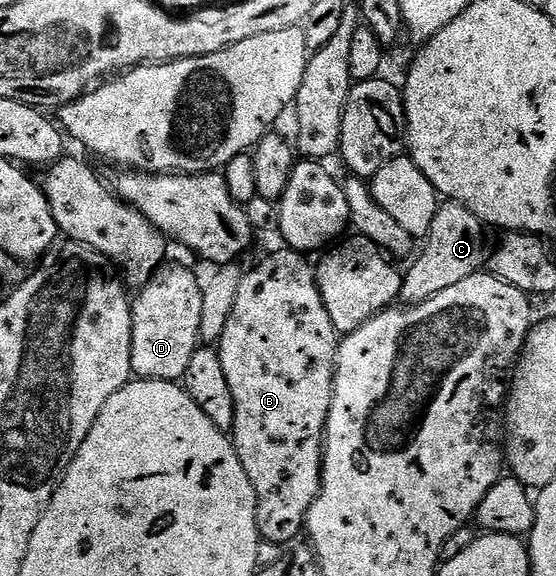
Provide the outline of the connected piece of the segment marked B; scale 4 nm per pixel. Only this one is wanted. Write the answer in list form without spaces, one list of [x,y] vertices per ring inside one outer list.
[[[282,248],[283,250],[279,250],[276,254],[271,254],[267,259],[264,260],[263,263],[260,264],[259,267],[256,268],[255,271],[248,273],[246,277],[244,277],[243,283],[241,284],[241,288],[237,292],[237,304],[233,304],[233,310],[229,315],[228,323],[225,324],[224,334],[219,338],[217,343],[217,349],[219,355],[221,356],[221,368],[225,368],[225,377],[229,380],[229,392],[233,392],[233,404],[235,405],[235,428],[233,431],[233,441],[235,443],[235,451],[237,452],[237,456],[241,460],[241,468],[245,468],[245,476],[249,476],[249,480],[253,484],[253,492],[257,496],[257,524],[259,525],[259,537],[260,539],[269,541],[269,542],[277,542],[280,544],[286,544],[286,542],[291,542],[294,540],[298,534],[301,534],[301,531],[304,529],[307,513],[309,512],[309,508],[313,504],[313,500],[317,500],[317,496],[319,495],[319,489],[321,488],[321,484],[323,483],[323,439],[327,433],[327,421],[329,420],[329,408],[331,407],[331,402],[335,398],[335,361],[337,360],[337,356],[339,355],[339,344],[341,341],[340,331],[337,329],[336,319],[333,317],[332,311],[329,309],[329,304],[327,301],[323,299],[323,292],[319,285],[319,279],[317,277],[317,270],[314,265],[311,266],[306,262],[308,260],[302,253],[299,253],[296,250],[292,250],[290,248]]]

